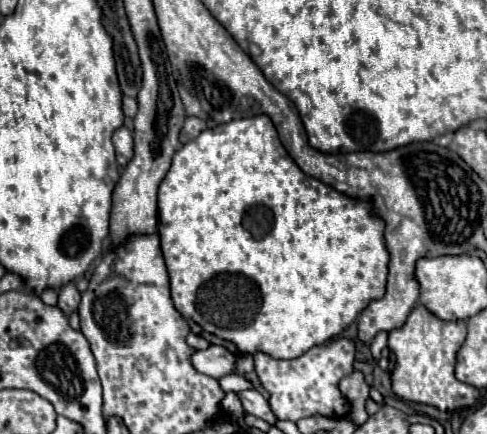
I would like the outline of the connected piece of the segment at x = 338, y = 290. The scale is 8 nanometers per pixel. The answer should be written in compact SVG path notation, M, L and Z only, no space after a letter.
M256 115L248 119L234 119L224 125L216 125L214 129L202 131L196 139L186 143L172 159L172 167L160 183L158 191L158 233L160 233L160 249L170 275L170 293L174 307L178 313L200 327L200 331L220 341L230 353L256 353L262 351L274 359L296 359L304 355L310 347L322 345L332 337L340 335L348 325L356 321L362 309L370 305L370 301L380 299L386 291L386 273L388 273L388 251L384 245L384 223L372 217L370 205L362 201L354 201L336 189L324 185L322 181L304 175L294 159L288 155L284 145L278 139L278 133L268 115Z

